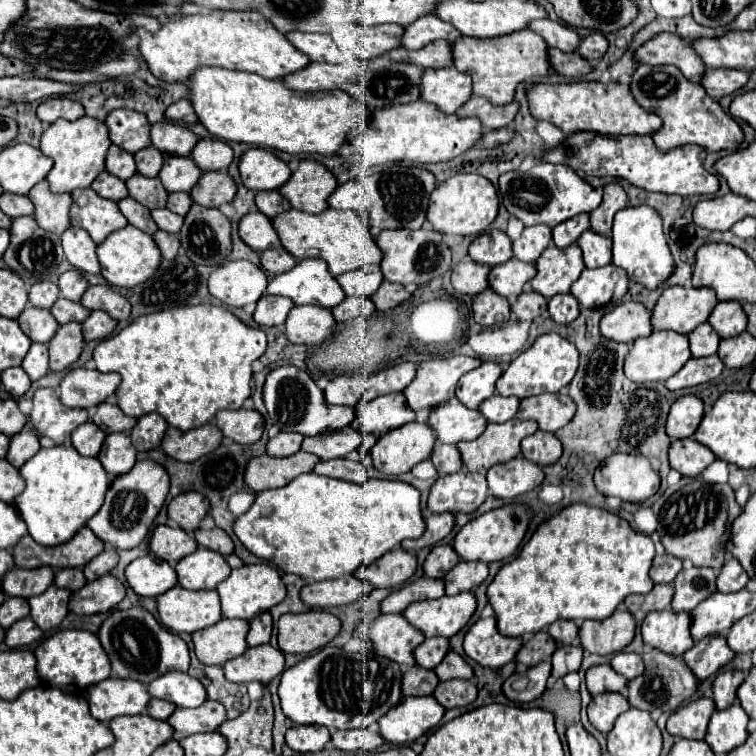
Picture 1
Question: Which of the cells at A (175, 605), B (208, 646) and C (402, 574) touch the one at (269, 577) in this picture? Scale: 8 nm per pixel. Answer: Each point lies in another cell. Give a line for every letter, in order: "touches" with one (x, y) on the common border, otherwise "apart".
A: touches (220, 602)
B: touches (236, 617)
C: apart

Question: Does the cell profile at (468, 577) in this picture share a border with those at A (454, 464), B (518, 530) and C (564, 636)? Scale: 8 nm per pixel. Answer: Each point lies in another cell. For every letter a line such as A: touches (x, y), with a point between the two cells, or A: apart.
A: apart
B: touches (474, 561)
C: apart

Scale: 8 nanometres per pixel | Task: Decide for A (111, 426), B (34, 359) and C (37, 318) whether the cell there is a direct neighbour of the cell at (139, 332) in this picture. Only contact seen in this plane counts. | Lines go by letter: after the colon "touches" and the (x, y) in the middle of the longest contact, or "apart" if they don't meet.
A: touches (123, 411)
B: apart
C: apart

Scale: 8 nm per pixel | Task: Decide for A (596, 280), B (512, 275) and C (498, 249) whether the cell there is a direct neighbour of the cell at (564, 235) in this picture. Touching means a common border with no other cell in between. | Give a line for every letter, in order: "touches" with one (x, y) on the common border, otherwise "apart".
A: apart
B: apart
C: apart

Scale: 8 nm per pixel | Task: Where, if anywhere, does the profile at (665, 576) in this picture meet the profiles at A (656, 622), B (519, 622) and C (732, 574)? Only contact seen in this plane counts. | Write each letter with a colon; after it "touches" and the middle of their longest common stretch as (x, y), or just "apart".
A: apart
B: touches (649, 570)
C: apart

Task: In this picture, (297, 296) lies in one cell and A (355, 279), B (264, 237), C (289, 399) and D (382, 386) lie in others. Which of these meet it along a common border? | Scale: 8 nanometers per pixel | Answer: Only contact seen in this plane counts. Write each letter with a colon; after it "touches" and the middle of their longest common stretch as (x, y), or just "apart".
A: touches (340, 286)
B: apart
C: apart
D: apart

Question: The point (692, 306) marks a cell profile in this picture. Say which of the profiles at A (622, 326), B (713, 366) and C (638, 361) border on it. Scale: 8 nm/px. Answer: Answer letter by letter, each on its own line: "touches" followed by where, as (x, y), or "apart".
A: touches (650, 320)
B: apart
C: touches (671, 330)

